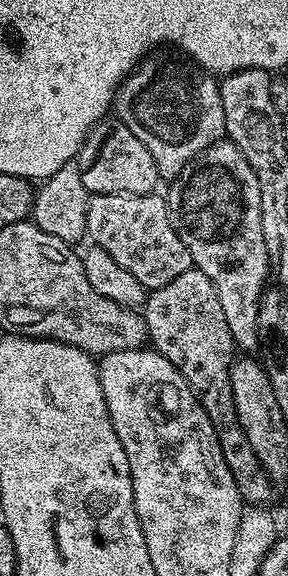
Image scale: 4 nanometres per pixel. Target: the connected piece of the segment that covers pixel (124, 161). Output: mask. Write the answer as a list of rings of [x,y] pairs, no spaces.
[[[102,119],[81,145],[75,158],[79,175],[83,175],[83,187],[91,195],[94,193],[126,193],[143,195],[152,193],[158,187],[159,174],[151,151],[131,135],[131,131],[116,119]]]

